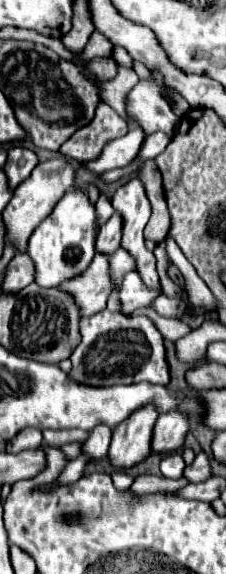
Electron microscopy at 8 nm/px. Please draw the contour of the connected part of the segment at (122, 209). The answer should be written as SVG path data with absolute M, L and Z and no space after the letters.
M131 179L127 185L119 187L117 193L113 195L113 201L111 201L113 209L123 217L123 237L121 237L121 249L125 249L133 259L135 259L135 271L139 273L139 277L143 277L143 283L149 287L149 289L159 289L159 293L163 293L161 289L161 283L159 283L159 275L157 275L157 267L155 267L155 255L153 251L149 251L145 247L145 239L143 239L143 227L145 223L149 221L151 217L151 205L149 205L149 199L145 197L145 191L143 191L143 185L139 179Z

